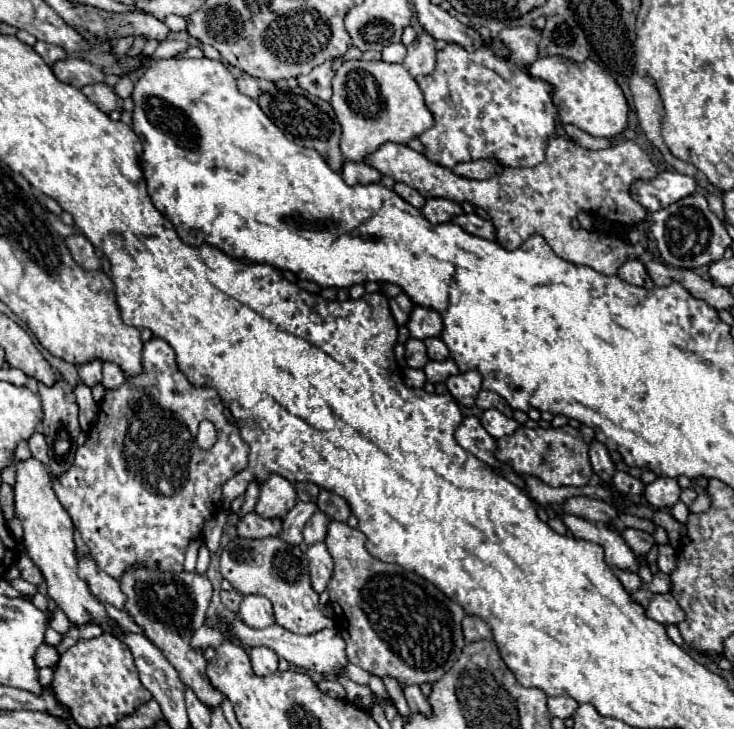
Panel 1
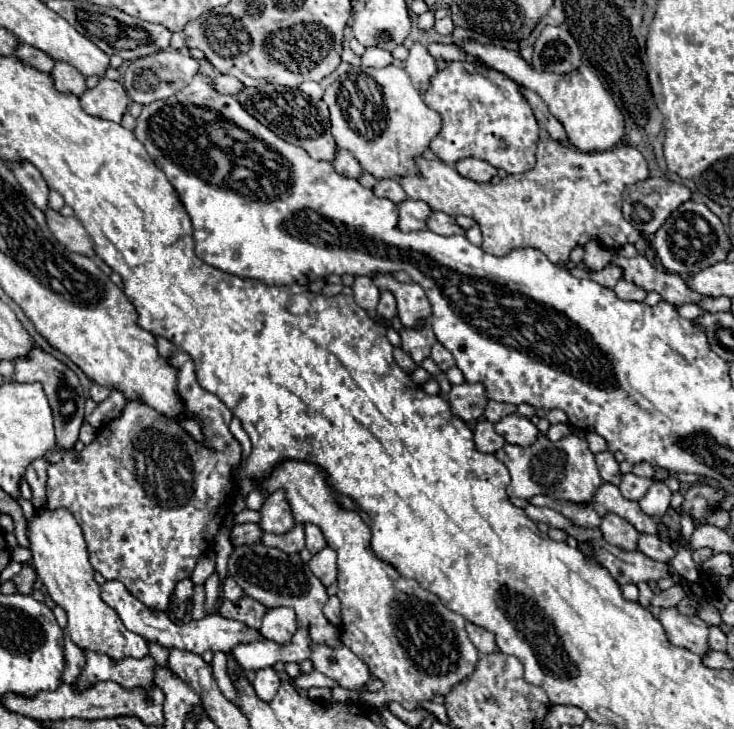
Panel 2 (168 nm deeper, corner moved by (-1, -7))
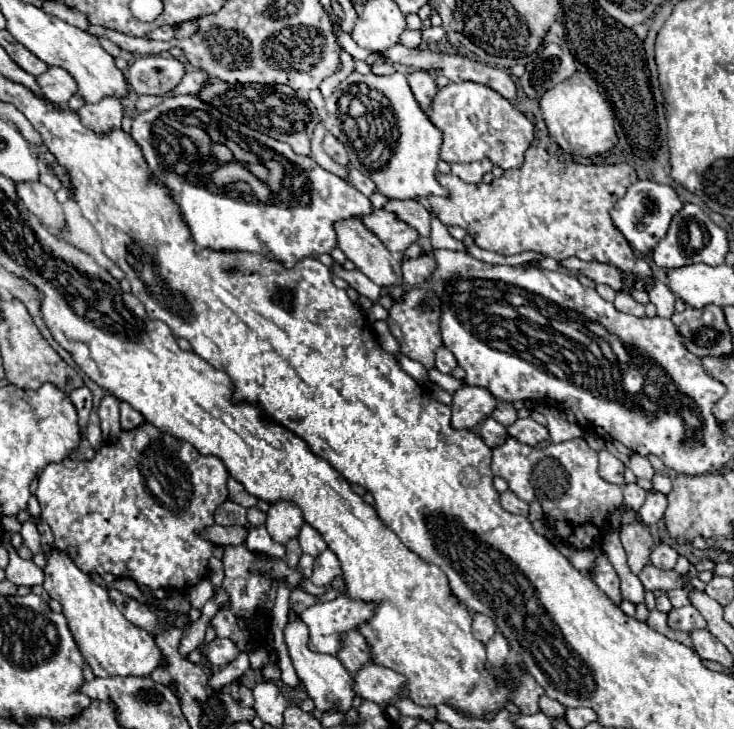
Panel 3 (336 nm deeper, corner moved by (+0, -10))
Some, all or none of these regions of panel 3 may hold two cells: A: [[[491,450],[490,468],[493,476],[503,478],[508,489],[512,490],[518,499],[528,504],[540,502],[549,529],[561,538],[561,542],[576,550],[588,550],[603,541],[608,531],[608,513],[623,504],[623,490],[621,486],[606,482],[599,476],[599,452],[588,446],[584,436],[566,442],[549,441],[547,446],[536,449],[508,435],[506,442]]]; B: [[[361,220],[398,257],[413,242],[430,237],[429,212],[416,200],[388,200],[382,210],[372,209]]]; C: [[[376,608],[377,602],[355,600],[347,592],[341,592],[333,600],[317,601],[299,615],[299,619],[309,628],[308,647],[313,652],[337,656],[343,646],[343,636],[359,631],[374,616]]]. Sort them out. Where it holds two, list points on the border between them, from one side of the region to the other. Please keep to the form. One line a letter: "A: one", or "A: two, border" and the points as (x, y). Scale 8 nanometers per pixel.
A: one
B: two, border (382, 209), (393, 213), (401, 221), (405, 221), (418, 234), (420, 239)
C: one

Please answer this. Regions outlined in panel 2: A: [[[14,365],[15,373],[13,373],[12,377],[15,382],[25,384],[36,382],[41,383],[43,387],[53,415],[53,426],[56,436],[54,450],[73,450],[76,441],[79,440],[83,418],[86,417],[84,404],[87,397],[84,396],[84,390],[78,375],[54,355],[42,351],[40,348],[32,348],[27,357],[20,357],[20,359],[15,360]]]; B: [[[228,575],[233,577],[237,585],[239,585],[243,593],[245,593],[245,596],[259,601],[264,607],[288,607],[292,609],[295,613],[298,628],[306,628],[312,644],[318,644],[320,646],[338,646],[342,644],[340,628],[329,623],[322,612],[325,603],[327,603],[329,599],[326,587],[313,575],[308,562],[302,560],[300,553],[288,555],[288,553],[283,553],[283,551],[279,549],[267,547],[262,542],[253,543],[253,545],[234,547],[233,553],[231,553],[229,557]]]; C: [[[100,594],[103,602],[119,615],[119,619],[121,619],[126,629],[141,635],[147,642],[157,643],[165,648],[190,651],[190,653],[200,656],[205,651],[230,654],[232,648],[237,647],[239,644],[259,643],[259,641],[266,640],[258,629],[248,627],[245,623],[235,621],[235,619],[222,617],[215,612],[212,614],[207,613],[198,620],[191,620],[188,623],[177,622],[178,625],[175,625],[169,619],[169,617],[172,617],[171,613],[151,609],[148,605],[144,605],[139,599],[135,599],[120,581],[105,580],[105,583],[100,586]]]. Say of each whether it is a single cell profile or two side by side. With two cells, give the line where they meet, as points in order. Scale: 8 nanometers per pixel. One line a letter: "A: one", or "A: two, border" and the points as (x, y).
A: one
B: one
C: one

